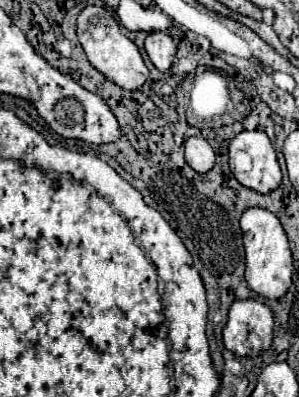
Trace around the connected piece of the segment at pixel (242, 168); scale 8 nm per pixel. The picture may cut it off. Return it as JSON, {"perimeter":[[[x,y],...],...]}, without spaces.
{"perimeter":[[[245,130],[229,142],[229,168],[239,184],[261,194],[281,184],[281,168],[263,130]]]}

